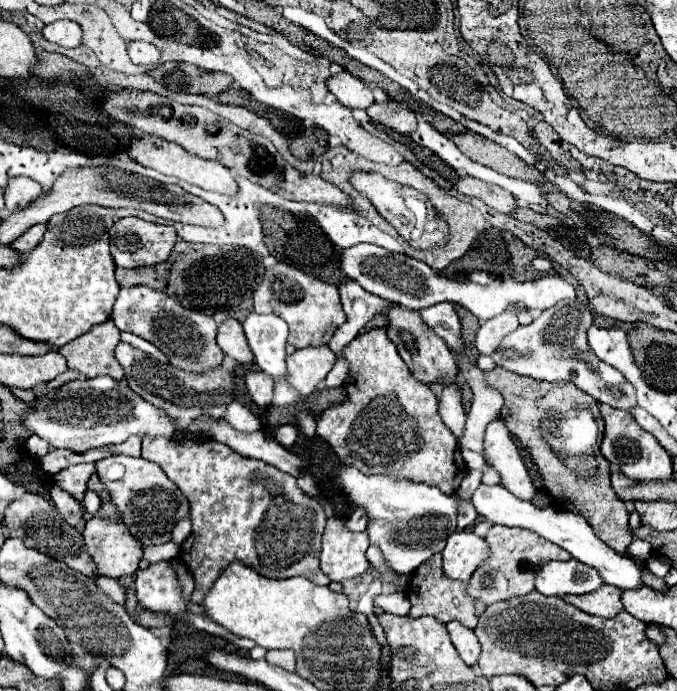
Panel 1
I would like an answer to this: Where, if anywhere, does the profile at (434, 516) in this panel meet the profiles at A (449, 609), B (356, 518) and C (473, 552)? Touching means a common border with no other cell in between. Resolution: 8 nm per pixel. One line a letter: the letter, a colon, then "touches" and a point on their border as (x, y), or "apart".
A: touches (426, 561)
B: touches (365, 513)
C: touches (446, 541)

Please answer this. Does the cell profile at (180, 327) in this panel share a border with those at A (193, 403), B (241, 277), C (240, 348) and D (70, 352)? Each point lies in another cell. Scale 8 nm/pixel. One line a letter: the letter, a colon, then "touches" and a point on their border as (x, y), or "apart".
A: touches (192, 371)
B: touches (170, 296)
C: touches (218, 345)
D: touches (115, 324)

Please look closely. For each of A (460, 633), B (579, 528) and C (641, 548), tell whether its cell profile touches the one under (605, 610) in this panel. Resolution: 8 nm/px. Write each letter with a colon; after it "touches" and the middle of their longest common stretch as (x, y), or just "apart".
A: apart
B: touches (614, 585)
C: apart

